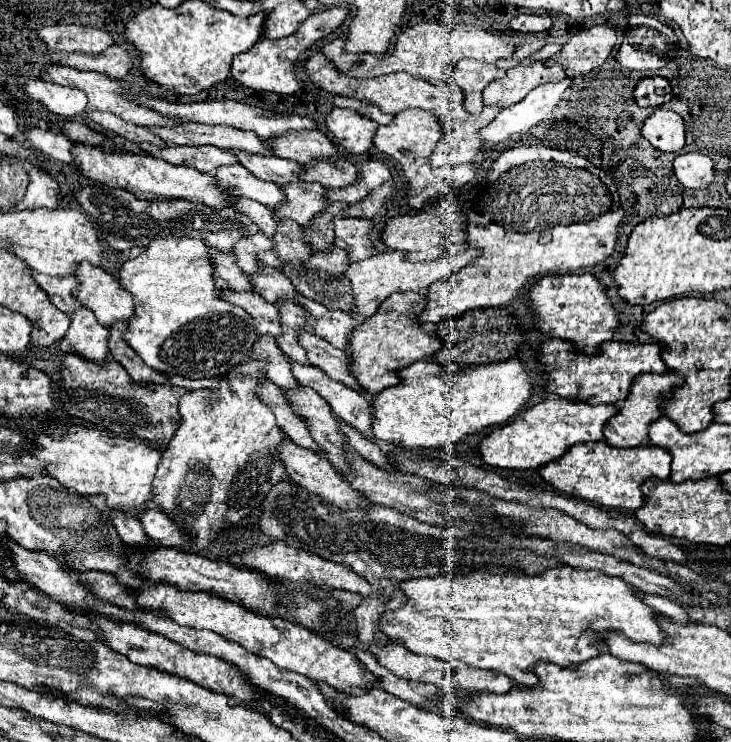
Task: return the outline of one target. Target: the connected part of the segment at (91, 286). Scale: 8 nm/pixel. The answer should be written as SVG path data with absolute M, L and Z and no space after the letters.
M83 262L73 276L77 278L73 296L77 296L85 308L93 310L103 326L111 326L115 320L133 318L133 296L105 270Z

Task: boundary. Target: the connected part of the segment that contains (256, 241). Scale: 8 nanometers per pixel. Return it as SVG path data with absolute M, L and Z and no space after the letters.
M257 232L257 234L237 242L237 246L233 248L233 254L237 258L237 264L241 264L241 270L245 270L247 274L253 274L253 272L257 272L257 266L259 266L257 254L271 250L271 248L273 248L273 242L269 238L265 238L265 234Z

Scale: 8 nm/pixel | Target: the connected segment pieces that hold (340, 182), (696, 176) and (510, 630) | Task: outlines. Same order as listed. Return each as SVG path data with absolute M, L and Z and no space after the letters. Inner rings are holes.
M345 158L337 162L313 162L313 166L305 166L301 180L319 182L325 188L343 188L357 180L357 166Z
M701 152L677 154L673 160L673 174L685 188L707 188L713 182L713 160Z
M557 566L539 574L523 574L523 572L503 572L503 574L493 574L493 572L469 572L469 574L439 574L439 576L431 576L431 578L413 578L413 580L405 580L399 584L399 590L405 594L407 602L397 608L397 610L389 610L381 616L381 624L379 630L397 644L405 644L405 648L413 654L425 654L425 656L433 656L433 658L441 658L445 662L465 662L467 666L473 668L481 668L481 670L497 670L503 672L505 676L509 676L513 682L523 684L523 686L535 686L537 684L537 676L531 672L531 668L537 662L553 662L557 666L575 666L579 662L587 662L593 656L599 654L597 646L593 646L593 642L603 640L603 634L609 630L617 630L623 632L629 640L633 642L651 642L651 644L661 644L665 640L665 634L661 632L659 624L657 624L657 612L649 606L645 606L641 600L637 600L631 592L631 584L627 584L623 578L613 578L603 574L601 570L581 570L581 568L571 568L571 566ZM603 594L613 594L607 602L603 602Z

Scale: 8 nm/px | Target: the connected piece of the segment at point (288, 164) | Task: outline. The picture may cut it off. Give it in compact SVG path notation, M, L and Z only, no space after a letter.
M235 152L237 162L245 166L253 176L275 182L275 184L287 184L295 182L297 174L301 172L301 164L277 158L277 156L261 156L261 154L249 154L249 152Z

